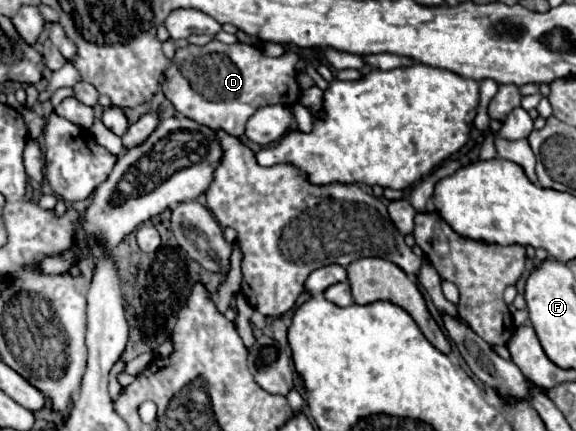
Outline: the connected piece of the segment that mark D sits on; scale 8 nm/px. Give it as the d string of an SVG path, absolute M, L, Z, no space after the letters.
M217 39L207 43L205 47L197 45L187 45L185 49L177 49L171 67L165 71L165 83L163 83L163 93L165 97L173 103L177 113L205 125L211 129L225 129L229 135L241 137L247 119L265 105L273 103L283 103L283 105L293 105L299 99L299 85L297 85L297 71L295 65L299 61L299 55L295 51L289 51L281 57L267 57L263 55L261 49L247 45L247 43L235 43L235 45L225 45Z

